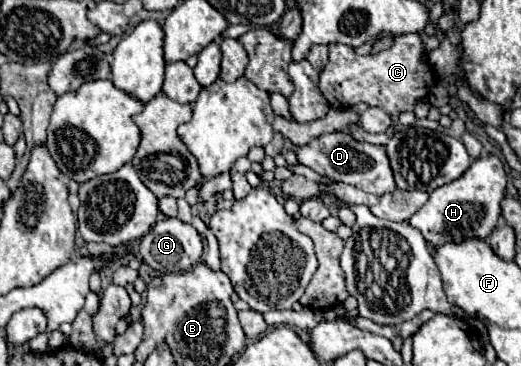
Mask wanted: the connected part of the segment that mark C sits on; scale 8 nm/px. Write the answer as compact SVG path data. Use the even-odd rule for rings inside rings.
M407 34L395 38L389 50L359 56L351 46L329 44L329 62L319 74L319 90L333 108L351 108L359 102L379 106L393 118L405 110L413 110L417 100L425 98L435 86L435 74L429 70L427 54L421 42L413 42Z

